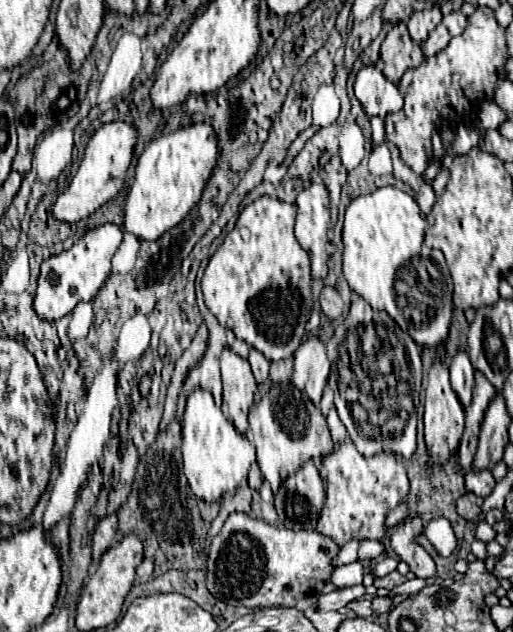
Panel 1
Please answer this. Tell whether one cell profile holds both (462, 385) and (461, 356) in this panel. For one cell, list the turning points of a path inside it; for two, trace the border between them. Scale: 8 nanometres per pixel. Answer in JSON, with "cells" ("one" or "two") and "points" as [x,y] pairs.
{"cells":"one","points":[[458,373]]}

